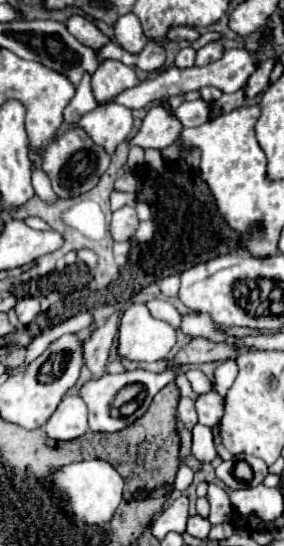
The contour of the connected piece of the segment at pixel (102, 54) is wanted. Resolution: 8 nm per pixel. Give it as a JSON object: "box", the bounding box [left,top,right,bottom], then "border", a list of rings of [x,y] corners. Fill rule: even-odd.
{"box":[96,43,138,65],"border":[[[108,43],[108,45],[104,45],[102,49],[98,49],[96,59],[98,59],[100,63],[106,61],[106,59],[120,59],[120,61],[124,61],[124,63],[126,63],[126,59],[132,59],[130,63],[132,63],[132,65],[138,65],[138,57],[136,57],[136,55],[130,55],[130,53],[126,53],[126,51],[122,51],[122,47],[118,47],[118,43]]]}

